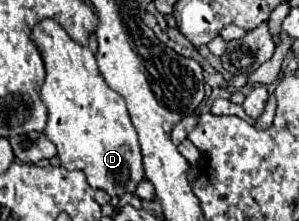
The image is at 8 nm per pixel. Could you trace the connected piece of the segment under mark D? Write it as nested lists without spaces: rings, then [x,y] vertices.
[[[52,18],[38,22],[30,38],[46,66],[46,80],[40,88],[40,98],[48,110],[44,134],[56,144],[62,166],[82,170],[92,188],[106,190],[112,198],[134,192],[138,182],[144,180],[138,136],[124,98],[104,82],[94,52],[74,42]]]

